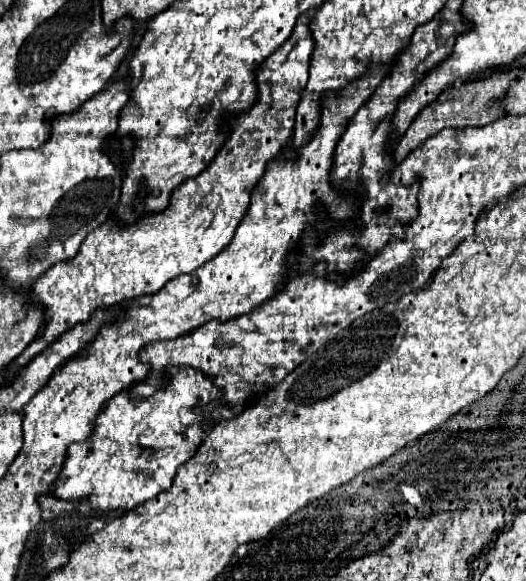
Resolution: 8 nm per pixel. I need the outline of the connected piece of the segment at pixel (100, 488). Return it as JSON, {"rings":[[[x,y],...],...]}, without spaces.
{"rings":[[[189,367],[171,369],[171,383],[151,399],[131,401],[127,389],[115,395],[99,415],[91,437],[67,449],[67,461],[51,495],[59,499],[87,499],[97,517],[111,509],[133,509],[171,487],[179,465],[189,461],[201,443],[203,417],[193,413],[195,405],[205,405],[219,397],[211,379]]]}

